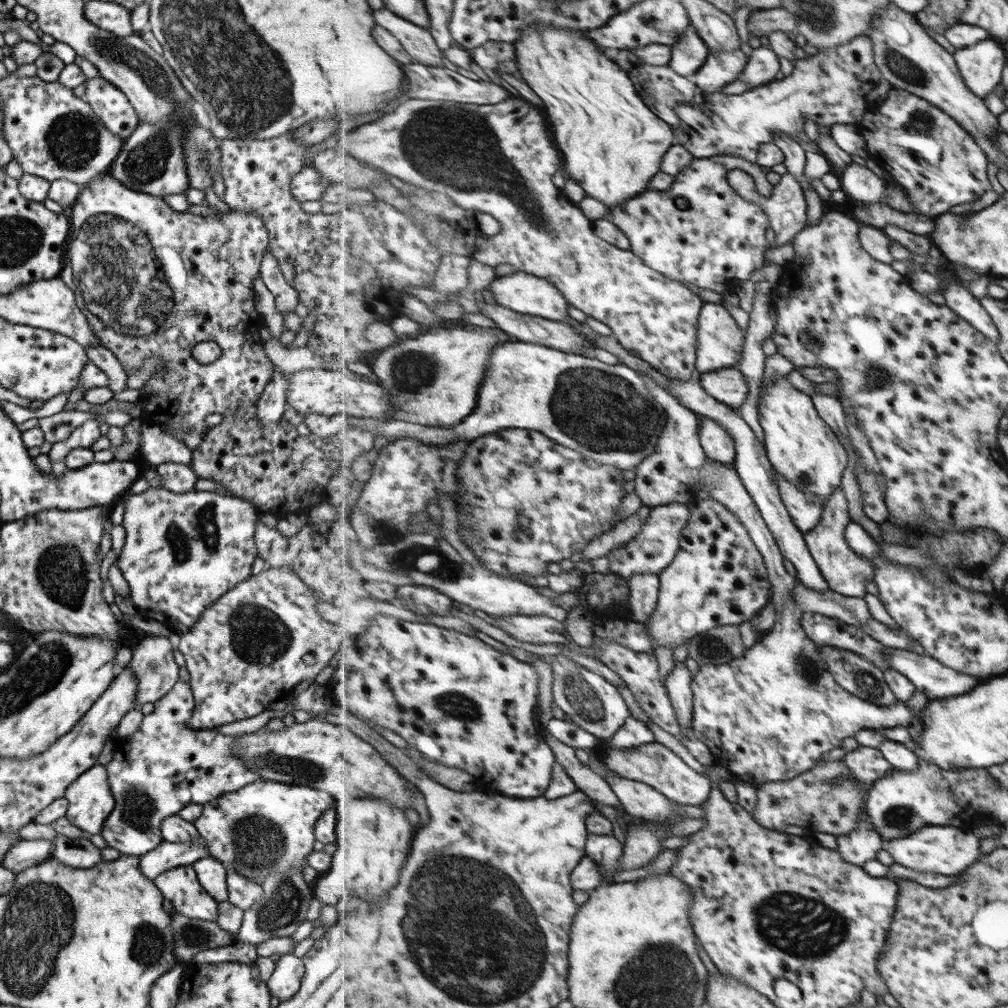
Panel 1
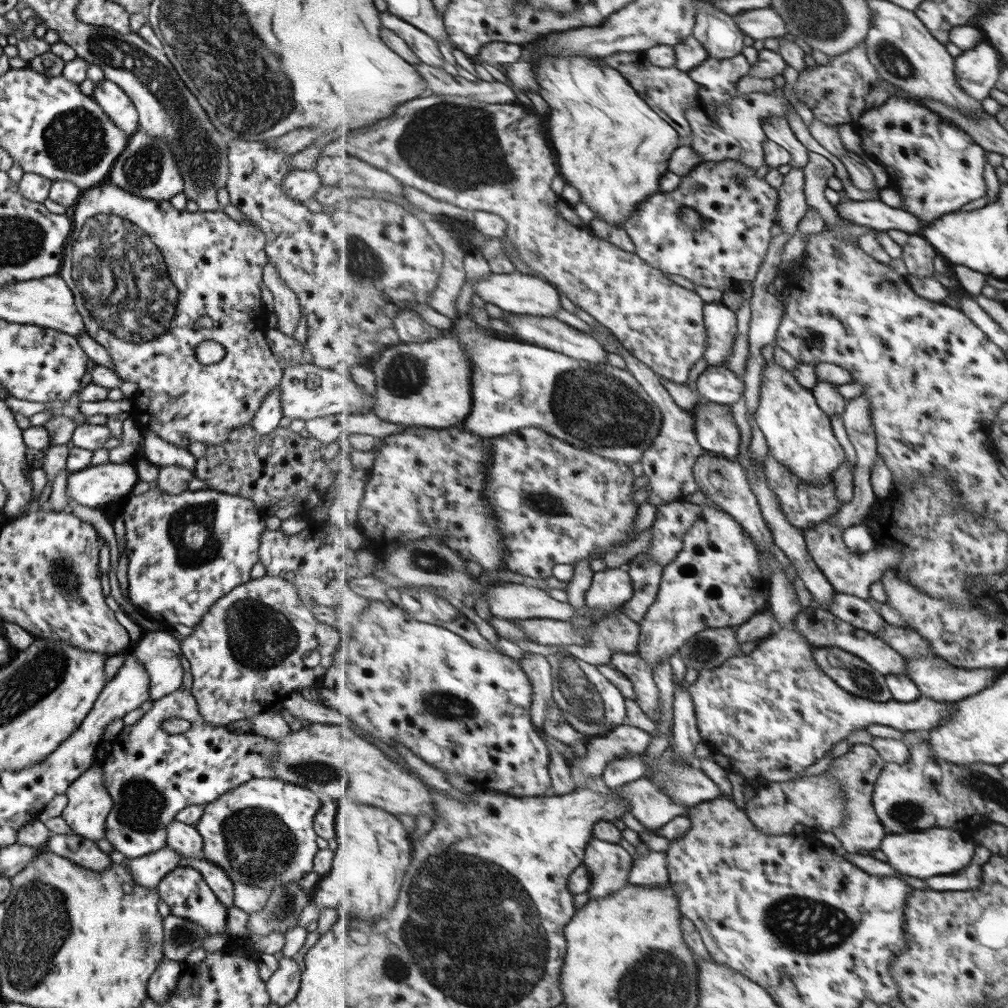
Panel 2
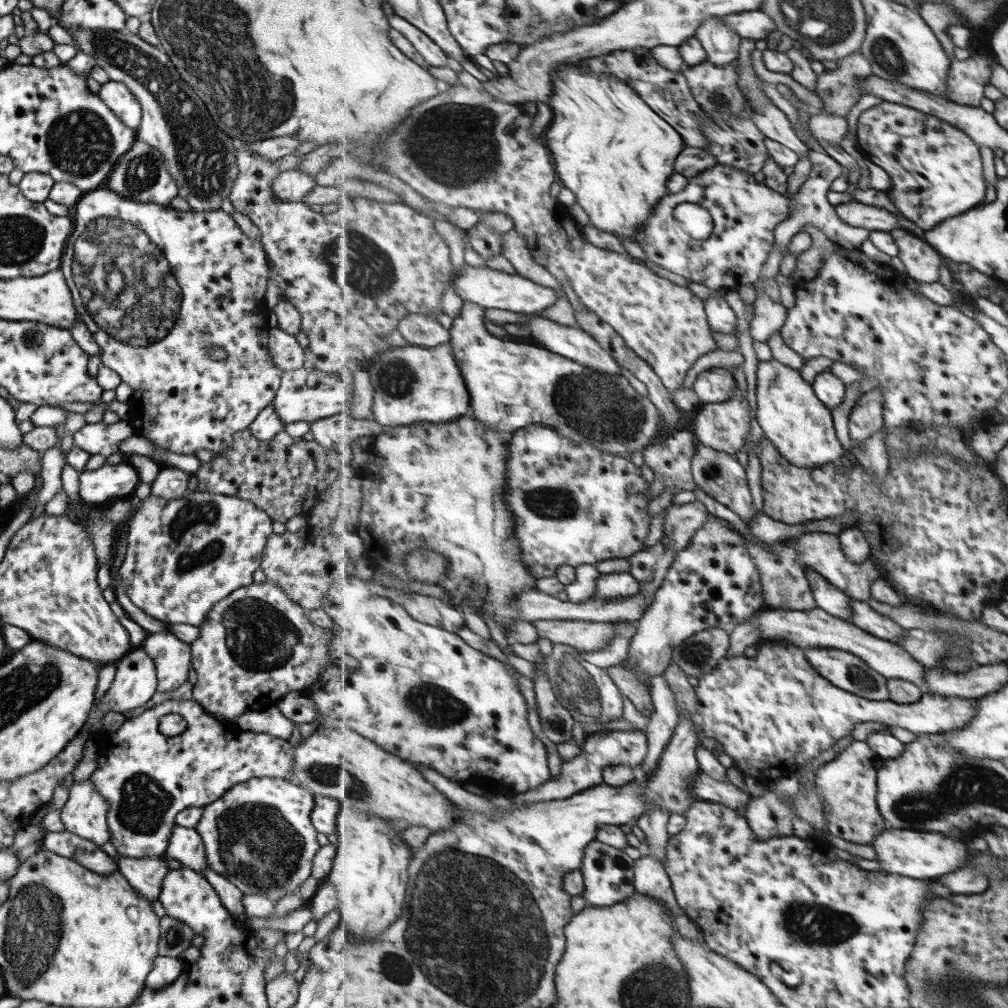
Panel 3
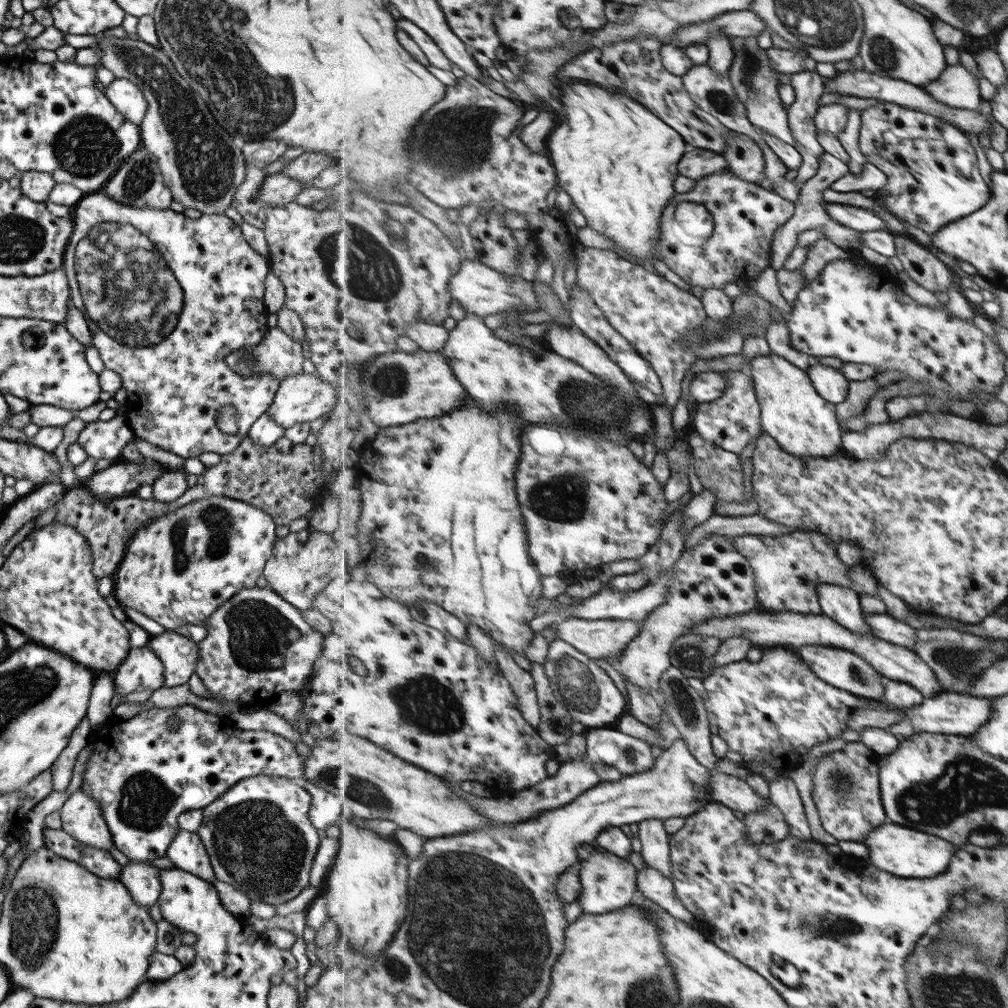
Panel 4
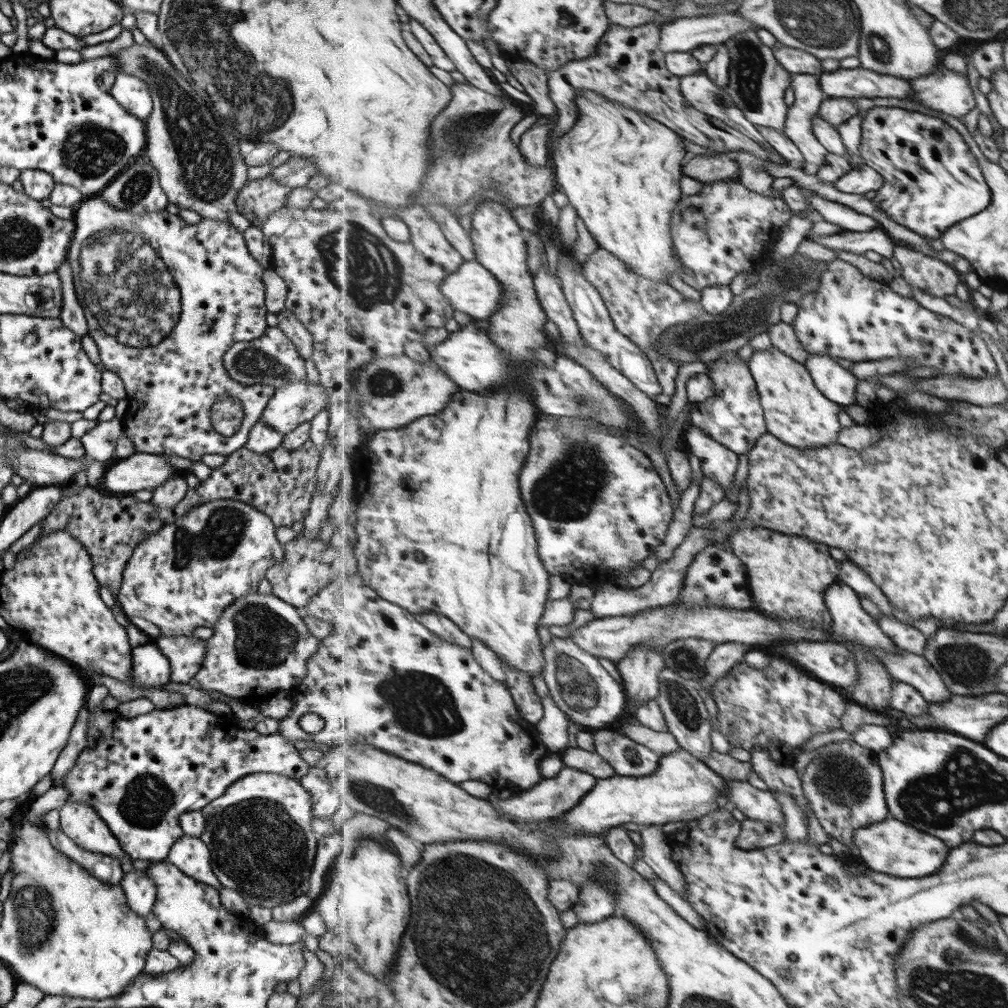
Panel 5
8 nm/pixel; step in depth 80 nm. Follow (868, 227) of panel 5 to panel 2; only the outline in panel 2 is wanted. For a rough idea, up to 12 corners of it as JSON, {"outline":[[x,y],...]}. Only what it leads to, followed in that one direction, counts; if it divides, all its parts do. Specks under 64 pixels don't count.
{"outline":[[880,199],[837,204],[842,218],[875,231],[922,234],[926,224]]}

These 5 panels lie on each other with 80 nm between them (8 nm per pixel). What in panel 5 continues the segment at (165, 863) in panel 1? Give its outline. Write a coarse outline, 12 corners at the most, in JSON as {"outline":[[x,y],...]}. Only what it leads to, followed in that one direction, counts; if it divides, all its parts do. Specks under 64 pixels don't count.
{"outline":[[132,869],[118,882],[126,905],[149,914],[155,887],[144,872]]}

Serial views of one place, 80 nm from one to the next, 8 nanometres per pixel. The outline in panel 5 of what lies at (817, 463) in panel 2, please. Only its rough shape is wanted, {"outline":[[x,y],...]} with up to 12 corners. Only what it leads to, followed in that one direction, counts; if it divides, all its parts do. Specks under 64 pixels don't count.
{"outline":[[775,345],[753,352],[769,433],[838,443],[842,405]]}

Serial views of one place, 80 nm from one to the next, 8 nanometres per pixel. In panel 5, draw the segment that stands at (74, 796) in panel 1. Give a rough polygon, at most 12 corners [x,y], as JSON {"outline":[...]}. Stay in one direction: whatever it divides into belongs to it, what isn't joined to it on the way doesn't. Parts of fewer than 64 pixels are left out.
{"outline":[[73,800],[59,826],[81,850],[126,854],[98,814]]}

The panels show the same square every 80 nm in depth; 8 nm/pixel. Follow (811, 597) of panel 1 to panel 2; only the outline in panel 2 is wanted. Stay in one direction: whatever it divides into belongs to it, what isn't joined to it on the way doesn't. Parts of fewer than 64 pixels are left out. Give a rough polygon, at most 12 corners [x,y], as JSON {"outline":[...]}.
{"outline":[[836,593],[827,609],[841,620],[875,634],[888,625],[869,602]]}

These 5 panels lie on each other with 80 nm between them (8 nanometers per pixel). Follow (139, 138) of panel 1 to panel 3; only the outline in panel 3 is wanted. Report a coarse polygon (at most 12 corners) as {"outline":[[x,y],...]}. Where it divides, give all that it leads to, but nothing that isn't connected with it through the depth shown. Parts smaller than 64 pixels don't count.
{"outline":[[139,138],[104,186],[119,197],[168,205],[177,185],[160,152]]}

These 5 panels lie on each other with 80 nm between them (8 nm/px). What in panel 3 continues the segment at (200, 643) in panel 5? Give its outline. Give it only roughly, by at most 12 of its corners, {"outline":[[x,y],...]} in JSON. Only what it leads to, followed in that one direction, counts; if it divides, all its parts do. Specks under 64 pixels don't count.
{"outline":[[168,629],[139,648],[155,666],[157,691],[186,681],[189,645]]}

